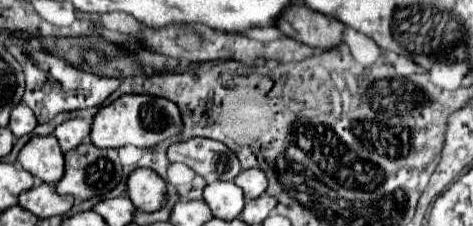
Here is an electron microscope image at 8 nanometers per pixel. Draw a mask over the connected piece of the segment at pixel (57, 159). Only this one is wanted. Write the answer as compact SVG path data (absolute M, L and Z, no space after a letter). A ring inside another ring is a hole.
M33 135L19 151L17 163L45 183L57 183L63 173L63 153L53 135Z

